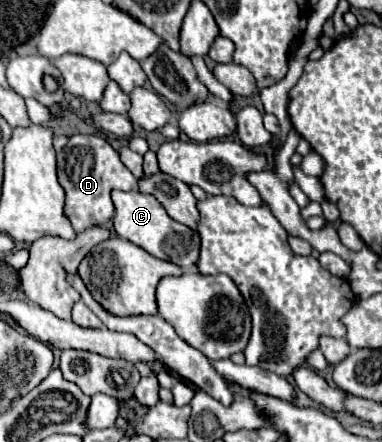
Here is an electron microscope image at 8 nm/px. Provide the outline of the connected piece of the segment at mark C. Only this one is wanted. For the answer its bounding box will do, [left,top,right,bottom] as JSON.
[112,187,200,269]

